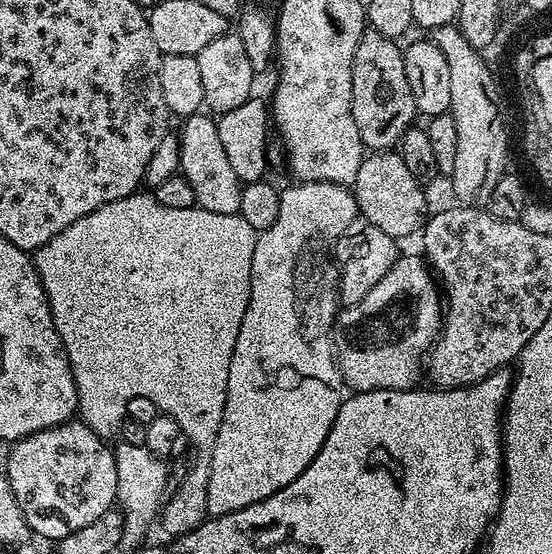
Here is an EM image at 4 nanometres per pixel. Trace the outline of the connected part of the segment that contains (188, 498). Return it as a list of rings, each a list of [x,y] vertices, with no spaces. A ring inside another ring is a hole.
[[[137,193],[127,195],[113,203],[94,209],[94,213],[86,213],[78,221],[74,221],[58,237],[50,237],[46,245],[42,245],[34,253],[36,272],[40,278],[42,289],[48,298],[50,313],[54,317],[54,325],[58,329],[58,337],[64,346],[68,364],[76,386],[76,406],[79,418],[94,433],[101,437],[115,436],[126,418],[126,405],[134,397],[147,397],[154,401],[157,412],[174,417],[178,421],[181,436],[196,446],[197,455],[191,456],[191,467],[186,479],[179,485],[176,495],[166,499],[158,511],[158,523],[164,526],[168,537],[179,537],[198,529],[209,518],[208,486],[210,485],[210,457],[214,449],[214,441],[218,437],[218,429],[222,425],[222,413],[226,409],[226,389],[230,381],[230,357],[234,357],[234,341],[238,341],[238,329],[242,329],[242,317],[246,317],[246,305],[250,301],[250,285],[252,284],[252,258],[257,232],[239,215],[226,213],[210,213],[206,209],[193,206],[186,209],[171,208],[156,200],[155,194]]]

